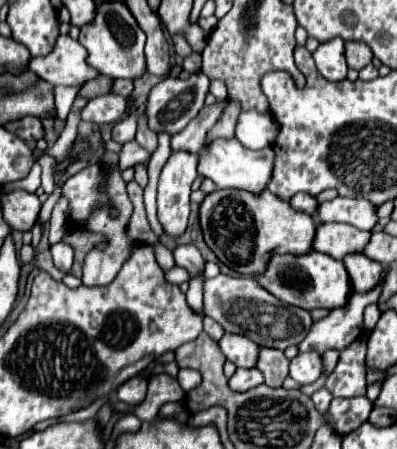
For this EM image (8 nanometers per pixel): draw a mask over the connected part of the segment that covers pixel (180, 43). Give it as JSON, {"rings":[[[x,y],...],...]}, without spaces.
{"rings":[[[172,34],[170,38],[172,38],[172,42],[174,42],[174,50],[176,50],[176,54],[180,54],[182,58],[186,58],[186,56],[192,52],[192,48],[190,48],[190,44],[186,42],[184,34]]]}

